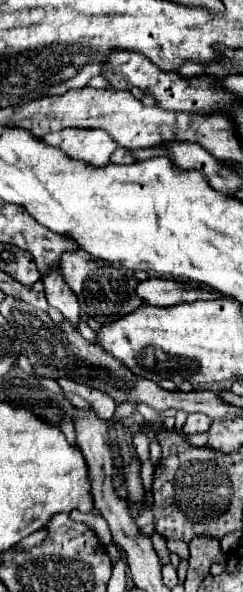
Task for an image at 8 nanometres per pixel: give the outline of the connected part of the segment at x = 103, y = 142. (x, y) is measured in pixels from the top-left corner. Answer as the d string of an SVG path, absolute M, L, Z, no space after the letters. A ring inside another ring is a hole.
M62 129L58 133L48 133L42 137L46 143L60 147L66 155L74 159L88 161L92 165L108 165L110 155L118 147L108 133L102 129Z

